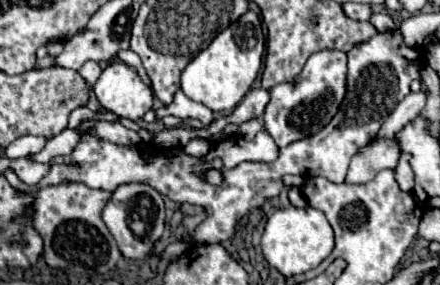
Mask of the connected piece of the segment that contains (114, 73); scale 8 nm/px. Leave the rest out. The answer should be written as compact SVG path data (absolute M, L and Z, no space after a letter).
M121 61L119 63L111 63L111 65L107 65L101 71L101 77L93 85L93 95L97 97L97 101L105 109L113 111L117 117L125 117L125 119L131 119L131 121L141 119L153 107L153 93L151 93L151 89L139 79L135 69L131 69L129 65L125 65Z

